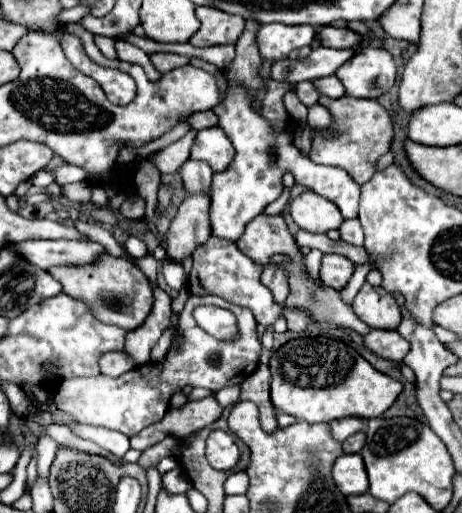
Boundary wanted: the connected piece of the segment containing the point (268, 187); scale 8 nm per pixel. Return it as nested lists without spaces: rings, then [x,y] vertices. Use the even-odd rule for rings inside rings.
[[[229,80],[225,98],[219,106],[215,106],[219,116],[219,128],[233,142],[235,158],[229,168],[213,174],[211,182],[211,228],[215,236],[239,240],[245,230],[245,224],[263,212],[263,208],[277,200],[281,194],[281,178],[285,172],[297,172],[297,182],[303,186],[311,186],[313,192],[337,204],[345,218],[357,218],[357,202],[359,202],[359,184],[343,172],[341,168],[327,168],[313,164],[295,144],[291,134],[285,128],[275,128],[267,118],[259,114],[253,106],[253,96],[241,82]]]

